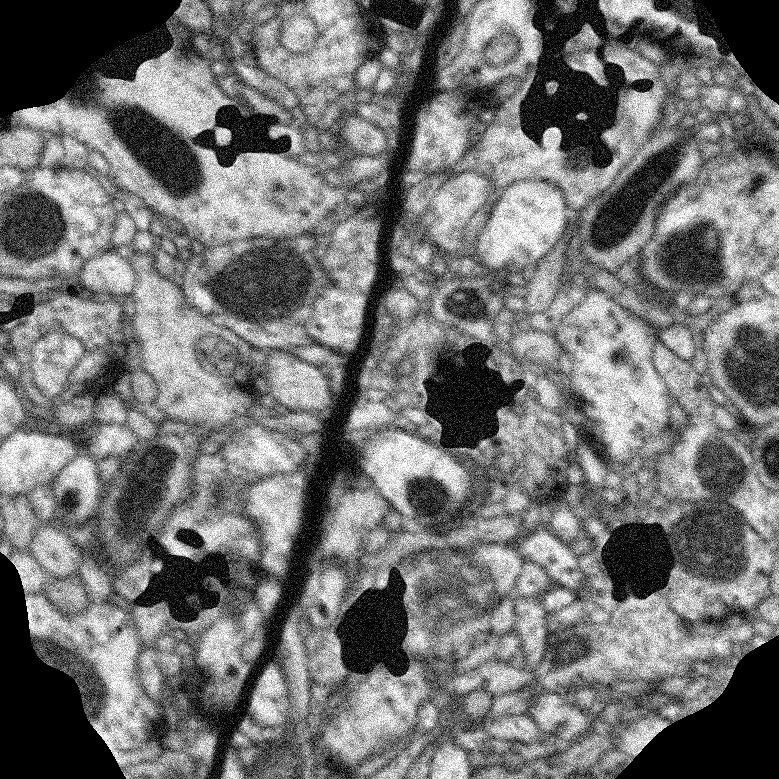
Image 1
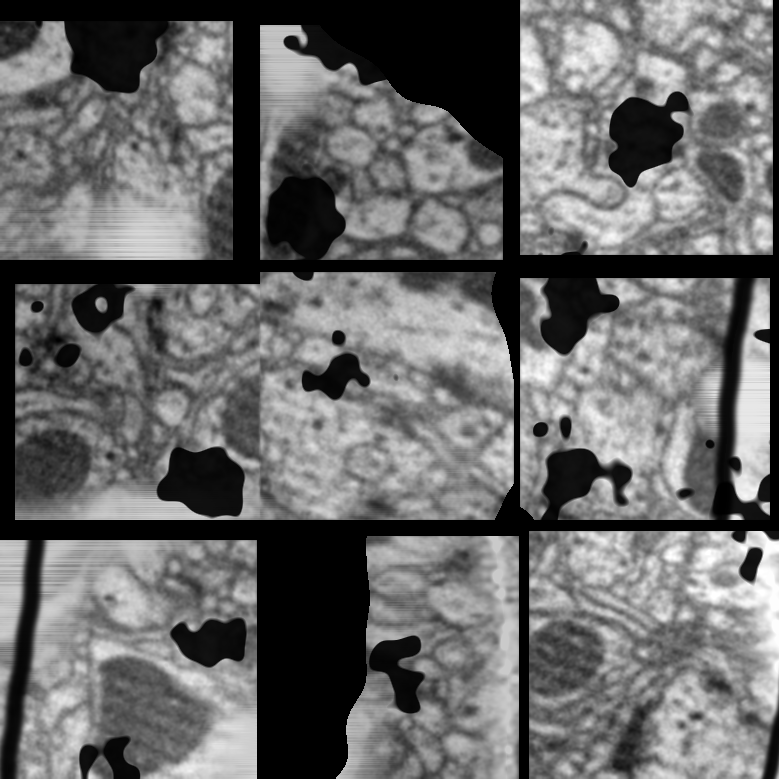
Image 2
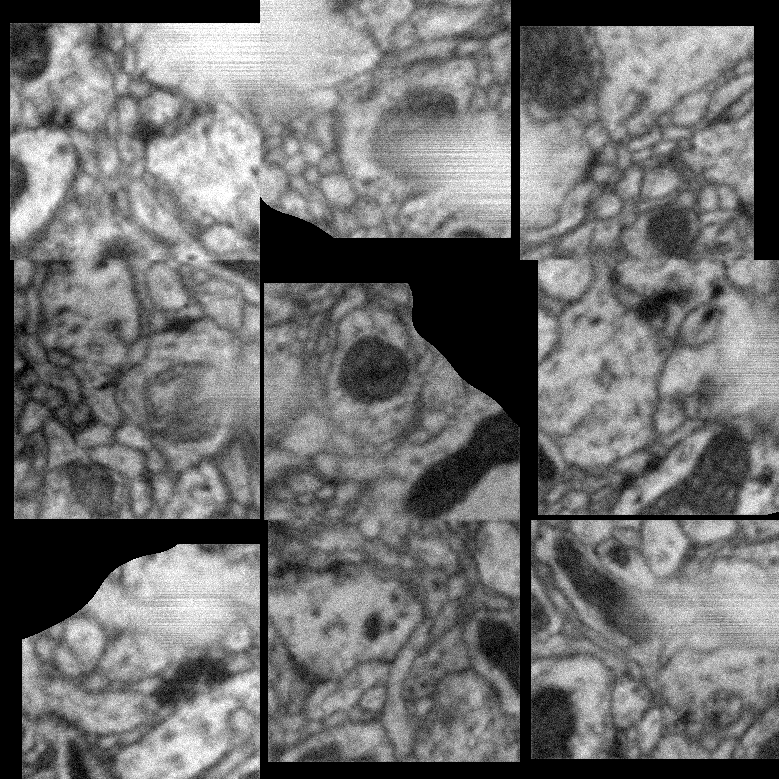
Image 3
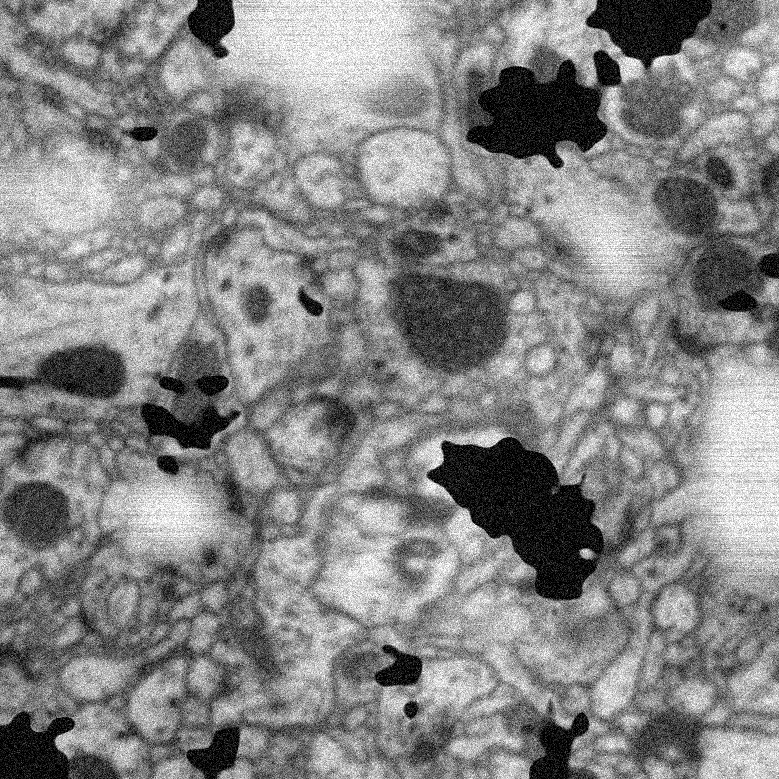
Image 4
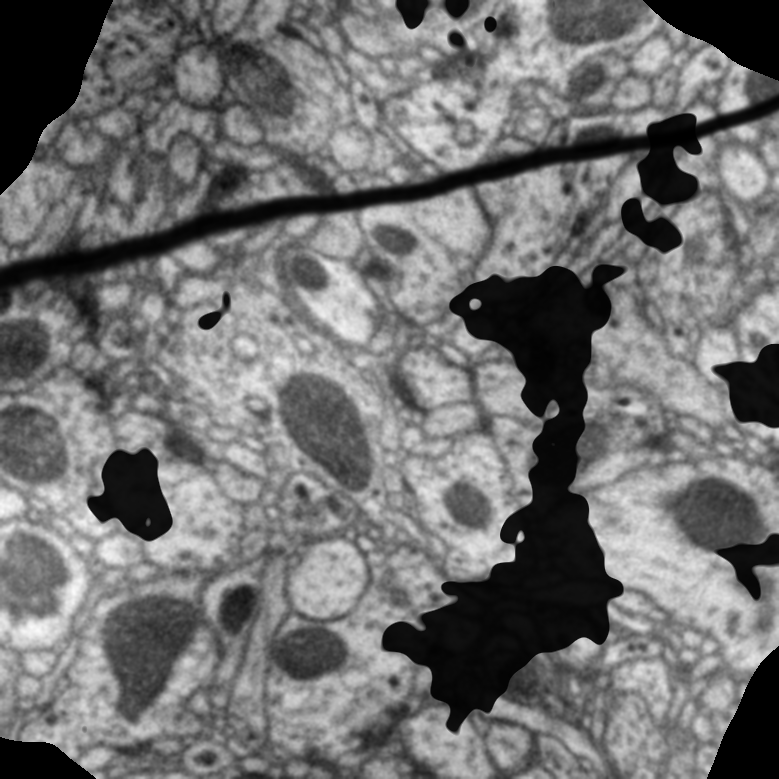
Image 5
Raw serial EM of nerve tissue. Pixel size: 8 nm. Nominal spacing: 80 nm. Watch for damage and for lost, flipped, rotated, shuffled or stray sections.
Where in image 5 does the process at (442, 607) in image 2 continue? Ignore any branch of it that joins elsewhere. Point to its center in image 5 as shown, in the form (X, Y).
(196, 74)

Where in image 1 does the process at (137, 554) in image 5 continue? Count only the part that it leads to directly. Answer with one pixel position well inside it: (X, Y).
(676, 337)

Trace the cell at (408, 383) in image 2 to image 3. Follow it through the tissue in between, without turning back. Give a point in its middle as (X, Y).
(733, 89)

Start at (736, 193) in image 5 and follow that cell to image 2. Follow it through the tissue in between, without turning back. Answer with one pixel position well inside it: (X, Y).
(441, 228)

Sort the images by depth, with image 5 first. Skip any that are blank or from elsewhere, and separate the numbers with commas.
5, 4, 1, 3, 2

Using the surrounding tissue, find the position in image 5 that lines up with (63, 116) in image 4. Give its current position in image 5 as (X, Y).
(621, 762)

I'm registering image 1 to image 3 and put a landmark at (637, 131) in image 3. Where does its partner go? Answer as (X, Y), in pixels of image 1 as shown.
(316, 182)

